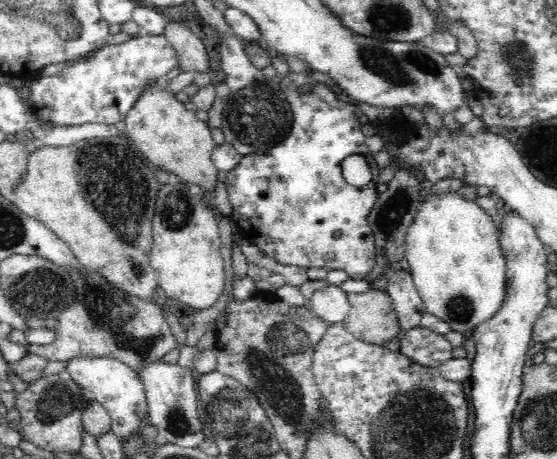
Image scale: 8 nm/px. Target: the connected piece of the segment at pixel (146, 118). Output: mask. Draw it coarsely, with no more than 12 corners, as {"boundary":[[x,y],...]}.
{"boundary":[[156,80],[126,113],[122,134],[150,163],[199,187],[206,207],[217,144]]}

